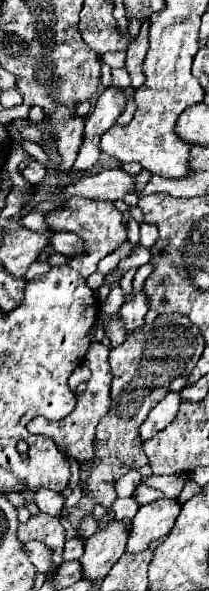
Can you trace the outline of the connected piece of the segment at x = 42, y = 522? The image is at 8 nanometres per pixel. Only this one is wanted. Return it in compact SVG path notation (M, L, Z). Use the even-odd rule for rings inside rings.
M39 511L37 515L31 515L27 523L19 523L17 529L19 541L41 541L53 549L53 559L57 565L61 565L61 553L63 553L63 543L65 543L65 529L61 525L59 515L47 515Z

